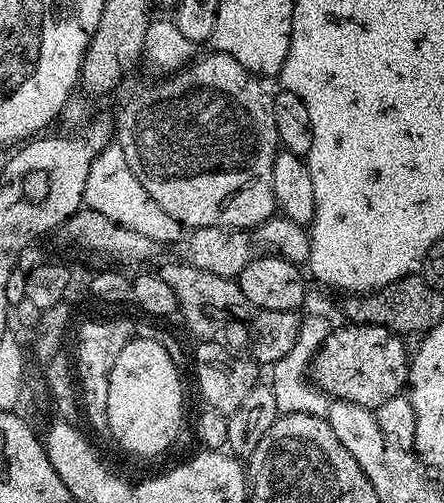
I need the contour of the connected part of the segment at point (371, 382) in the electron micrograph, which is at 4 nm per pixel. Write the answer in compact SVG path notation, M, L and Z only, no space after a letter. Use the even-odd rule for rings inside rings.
M336 326L320 345L309 375L315 387L332 400L344 399L362 407L377 408L407 387L409 350L402 338L384 327Z

